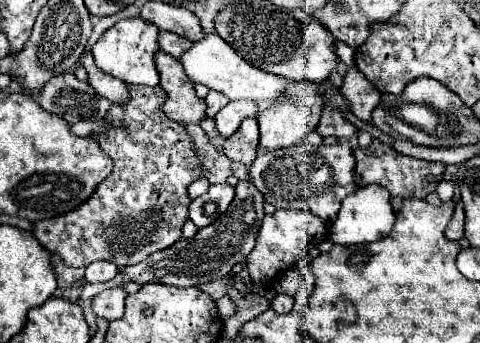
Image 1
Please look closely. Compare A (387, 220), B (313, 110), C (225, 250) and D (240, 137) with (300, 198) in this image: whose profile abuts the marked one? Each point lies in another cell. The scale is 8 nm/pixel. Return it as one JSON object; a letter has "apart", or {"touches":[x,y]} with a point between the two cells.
{"A":{"touches":[341,202]},"B":{"touches":[281,148]},"C":{"touches":[258,189]},"D":{"touches":[254,159]}}

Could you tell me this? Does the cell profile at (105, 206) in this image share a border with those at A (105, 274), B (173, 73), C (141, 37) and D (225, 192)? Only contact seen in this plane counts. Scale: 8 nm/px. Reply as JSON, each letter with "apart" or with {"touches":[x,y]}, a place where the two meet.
{"A":{"touches":[104,260]},"B":{"touches":[162,105]},"C":{"touches":[143,85]},"D":{"touches":[188,209]}}

